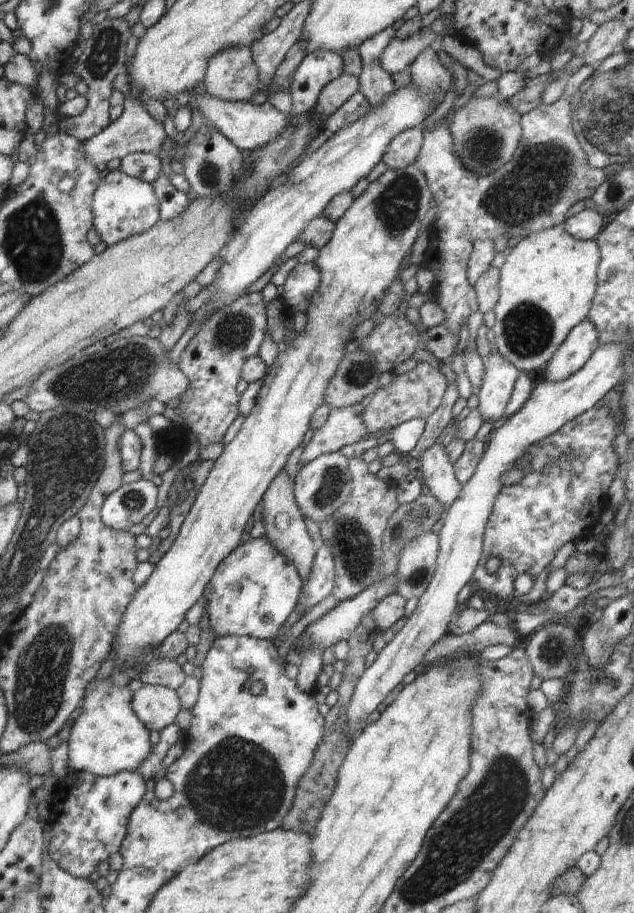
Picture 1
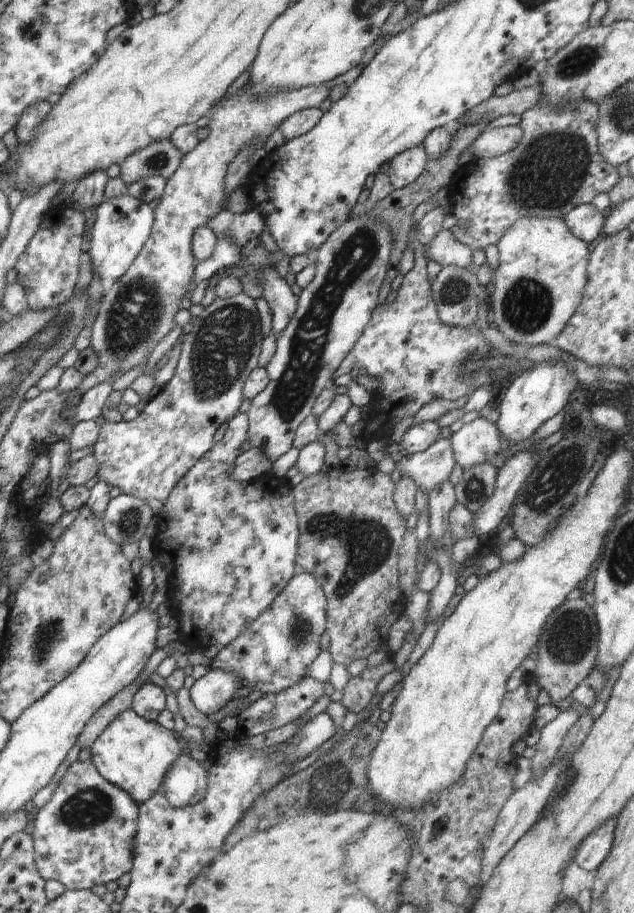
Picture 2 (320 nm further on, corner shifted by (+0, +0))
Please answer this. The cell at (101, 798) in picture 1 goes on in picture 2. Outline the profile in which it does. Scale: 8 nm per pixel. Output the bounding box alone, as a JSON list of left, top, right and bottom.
[33,761,139,891]

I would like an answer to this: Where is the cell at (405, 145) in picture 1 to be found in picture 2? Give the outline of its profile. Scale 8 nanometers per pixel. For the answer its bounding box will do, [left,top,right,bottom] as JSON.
[387,146,428,189]

